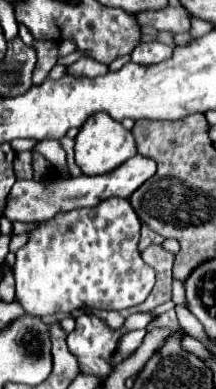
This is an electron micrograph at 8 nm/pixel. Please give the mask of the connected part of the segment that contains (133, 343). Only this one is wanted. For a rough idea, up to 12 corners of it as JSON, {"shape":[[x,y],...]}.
{"shape":[[145,329],[125,333],[113,363],[123,361],[141,345]]}

